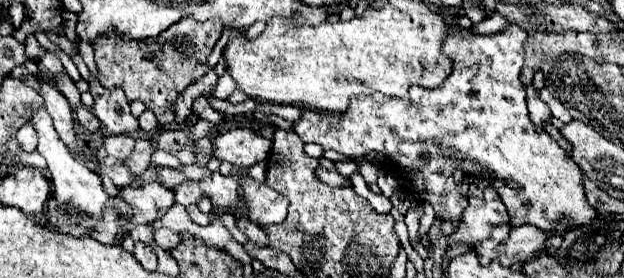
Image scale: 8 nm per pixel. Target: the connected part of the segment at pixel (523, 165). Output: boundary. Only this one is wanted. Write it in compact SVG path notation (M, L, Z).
M508 25L492 35L454 35L444 39L442 51L452 59L452 73L436 89L419 85L409 88L409 99L386 95L352 97L344 115L320 115L316 111L302 111L300 119L292 123L294 133L304 143L322 145L322 149L336 149L346 157L366 155L378 151L392 171L404 169L412 179L424 183L402 183L406 191L414 191L428 201L442 221L460 223L462 211L468 205L468 185L480 189L492 187L498 191L502 203L508 209L510 225L520 227L524 223L538 227L540 231L554 231L556 225L576 229L592 223L596 217L594 207L584 195L582 171L570 159L570 155L540 127L532 125L526 109L526 87L520 81L520 69L524 65L524 33L518 25Z

